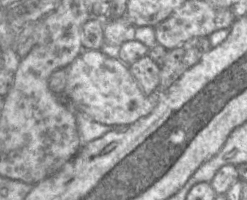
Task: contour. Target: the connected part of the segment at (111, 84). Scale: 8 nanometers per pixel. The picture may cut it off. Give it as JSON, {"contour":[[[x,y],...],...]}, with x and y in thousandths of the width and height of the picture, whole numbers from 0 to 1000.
{"contour":[[[336,250],[267,335],[263,460],[308,540],[389,610],[429,625],[530,625],[607,570],[644,500],[640,450],[587,470],[522,330],[409,250]]]}

